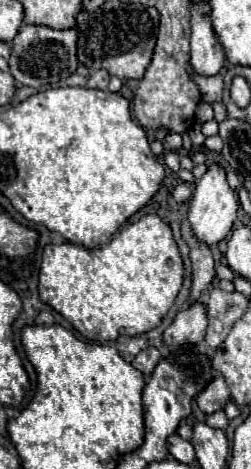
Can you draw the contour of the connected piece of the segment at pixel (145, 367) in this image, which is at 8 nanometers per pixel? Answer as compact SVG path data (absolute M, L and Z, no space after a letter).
M146 348L132 360L132 366L136 370L140 370L144 374L144 378L150 378L150 374L158 362L160 362L160 352L156 348Z

